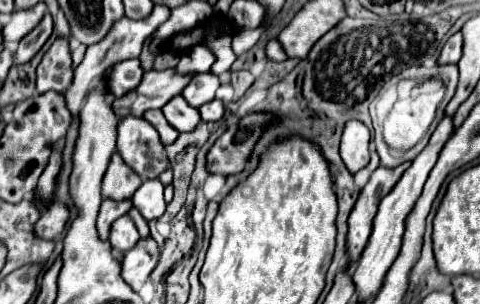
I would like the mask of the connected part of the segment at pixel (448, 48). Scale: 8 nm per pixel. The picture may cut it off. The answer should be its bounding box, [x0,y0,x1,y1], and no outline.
[438,32,462,64]

